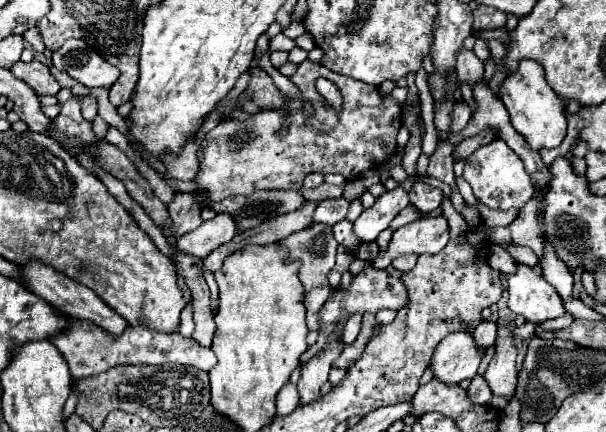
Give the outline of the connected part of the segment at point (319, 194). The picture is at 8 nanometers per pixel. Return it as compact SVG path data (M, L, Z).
M323 183L314 189L302 188L302 194L305 200L321 201L332 198L339 198L342 196L344 185L337 186L333 184Z

